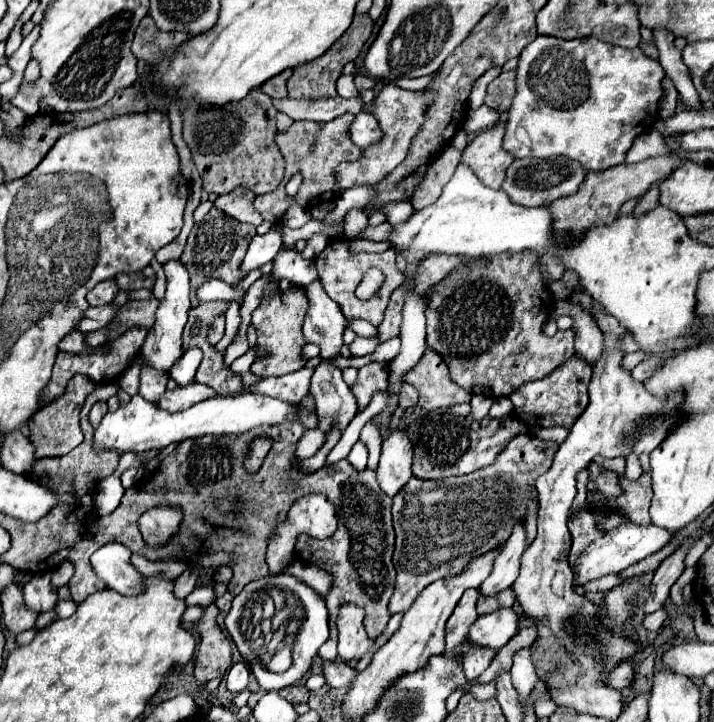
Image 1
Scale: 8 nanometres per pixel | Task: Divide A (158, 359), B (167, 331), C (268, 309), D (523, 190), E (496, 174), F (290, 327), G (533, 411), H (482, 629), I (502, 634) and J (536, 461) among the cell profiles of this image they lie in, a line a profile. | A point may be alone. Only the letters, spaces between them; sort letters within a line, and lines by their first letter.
A B
C F
D
E
G
H I
J

